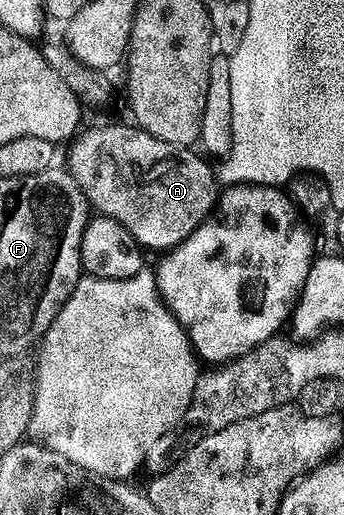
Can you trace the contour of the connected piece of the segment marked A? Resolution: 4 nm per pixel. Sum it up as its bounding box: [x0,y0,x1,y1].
[68,125,220,252]

